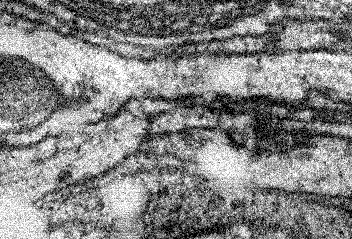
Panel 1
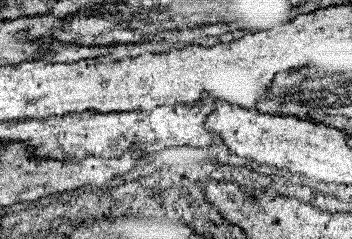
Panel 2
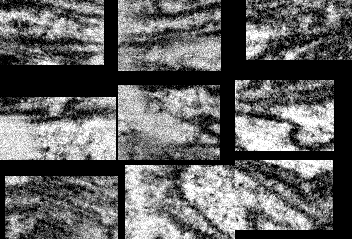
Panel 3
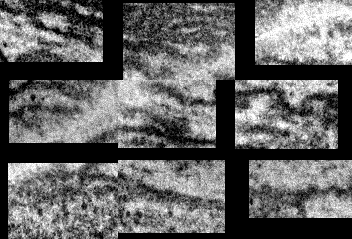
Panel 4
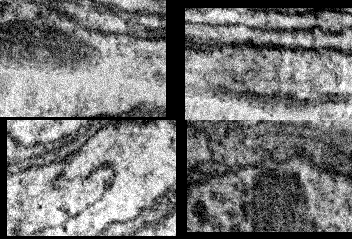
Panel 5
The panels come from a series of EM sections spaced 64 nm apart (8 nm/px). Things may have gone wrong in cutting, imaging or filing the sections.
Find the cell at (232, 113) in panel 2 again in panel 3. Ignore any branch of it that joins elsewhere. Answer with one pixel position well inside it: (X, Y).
(269, 141)

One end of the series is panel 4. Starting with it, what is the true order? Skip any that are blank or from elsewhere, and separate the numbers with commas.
4, 1, 2, 3, 5

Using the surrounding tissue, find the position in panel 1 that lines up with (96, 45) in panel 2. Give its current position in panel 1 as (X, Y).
(251, 35)

